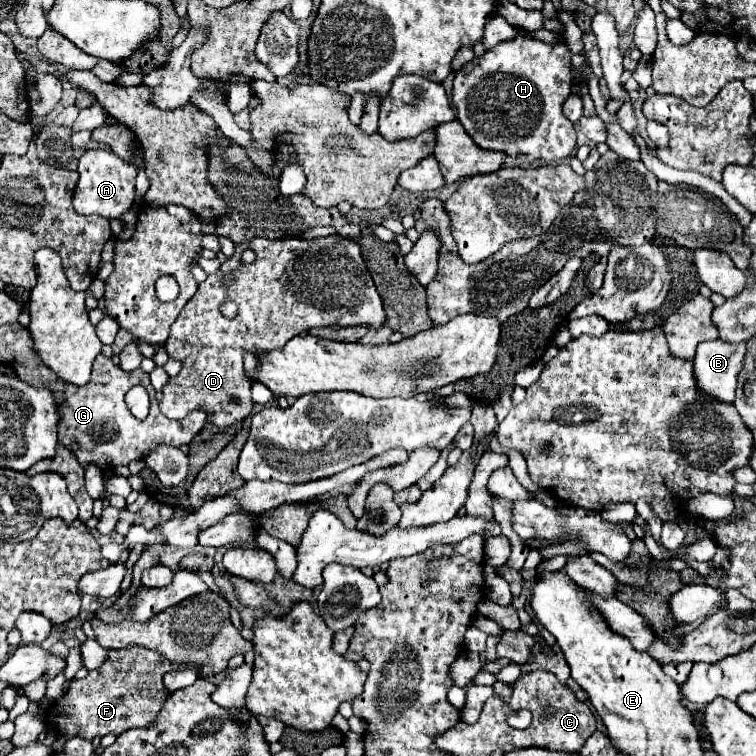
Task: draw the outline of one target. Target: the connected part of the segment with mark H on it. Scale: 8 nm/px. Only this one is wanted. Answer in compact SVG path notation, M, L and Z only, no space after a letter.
M519 36L511 42L497 44L493 50L487 50L481 58L473 58L461 72L457 72L451 98L457 120L479 148L527 158L529 164L553 162L567 158L577 146L577 132L563 114L563 102L571 94L571 82L571 52L567 44L545 44L541 40Z

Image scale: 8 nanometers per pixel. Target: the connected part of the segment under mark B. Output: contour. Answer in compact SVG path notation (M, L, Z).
M721 338L701 342L695 354L695 378L699 388L721 402L735 400L737 376L743 368L747 342L729 344Z

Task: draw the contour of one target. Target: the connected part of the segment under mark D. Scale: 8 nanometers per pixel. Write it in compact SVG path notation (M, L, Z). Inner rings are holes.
M341 236L275 242L267 238L253 238L249 242L237 244L235 256L227 258L227 262L221 264L221 268L215 274L207 276L207 280L199 284L195 296L183 306L179 318L171 326L171 334L163 346L167 356L179 360L183 368L175 378L169 378L167 386L161 390L163 392L163 400L159 402L161 412L171 420L183 420L189 412L197 408L205 410L207 420L199 432L199 436L205 442L211 440L215 434L223 432L227 426L233 426L235 422L245 419L251 414L254 403L251 398L252 382L244 374L243 350L255 352L257 348L263 350L283 348L287 340L309 330L311 316L327 316L331 318L329 324L343 328L367 326L371 330L381 330L385 326L385 310L381 296L377 294L377 288L361 258L361 250L353 240L345 240ZM243 250L255 252L257 258L253 264L241 266ZM231 272L235 274L235 280L229 286L225 286L223 278ZM225 298L231 298L239 304L239 314L233 320L223 318L219 312L219 304Z

